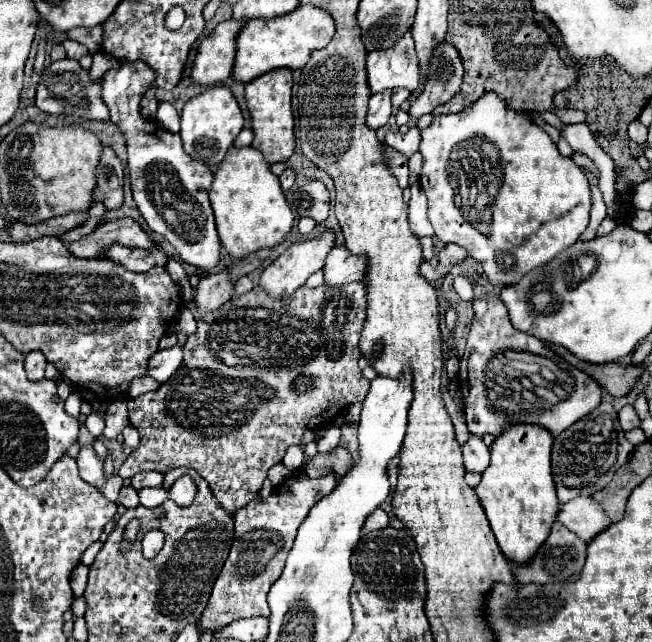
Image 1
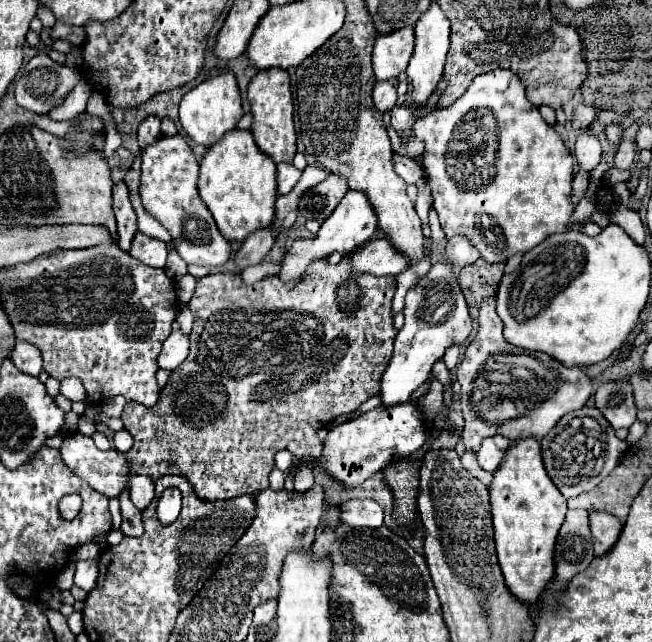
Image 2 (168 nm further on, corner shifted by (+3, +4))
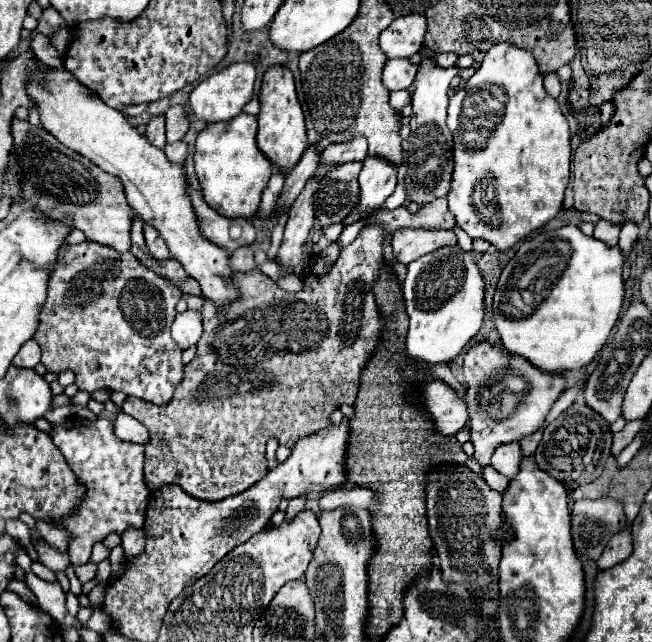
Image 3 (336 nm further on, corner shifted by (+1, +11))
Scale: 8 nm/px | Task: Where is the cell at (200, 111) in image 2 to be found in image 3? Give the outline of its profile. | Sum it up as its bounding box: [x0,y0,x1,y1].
[188,63,256,125]

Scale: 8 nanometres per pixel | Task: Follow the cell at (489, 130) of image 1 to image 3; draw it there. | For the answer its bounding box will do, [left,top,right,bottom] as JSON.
[446,43,570,251]

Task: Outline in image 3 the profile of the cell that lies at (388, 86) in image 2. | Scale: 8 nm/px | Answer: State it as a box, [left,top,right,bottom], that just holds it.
[382,59,416,91]

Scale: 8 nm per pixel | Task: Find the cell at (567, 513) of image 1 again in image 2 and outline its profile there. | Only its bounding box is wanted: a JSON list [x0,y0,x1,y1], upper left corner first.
[590,512,622,556]

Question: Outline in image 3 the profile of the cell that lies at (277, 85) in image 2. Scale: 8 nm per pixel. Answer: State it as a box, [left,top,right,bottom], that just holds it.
[258,65,308,171]

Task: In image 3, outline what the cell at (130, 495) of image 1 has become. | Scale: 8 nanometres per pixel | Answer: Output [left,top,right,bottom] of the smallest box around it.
[122,529,146,559]

